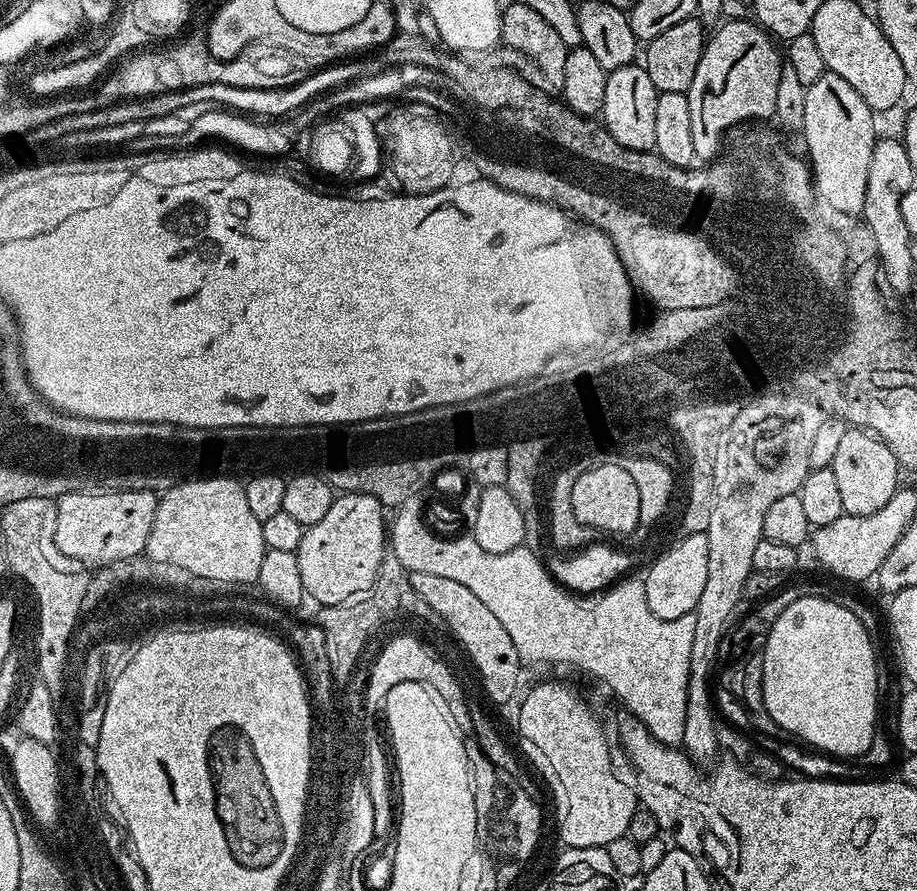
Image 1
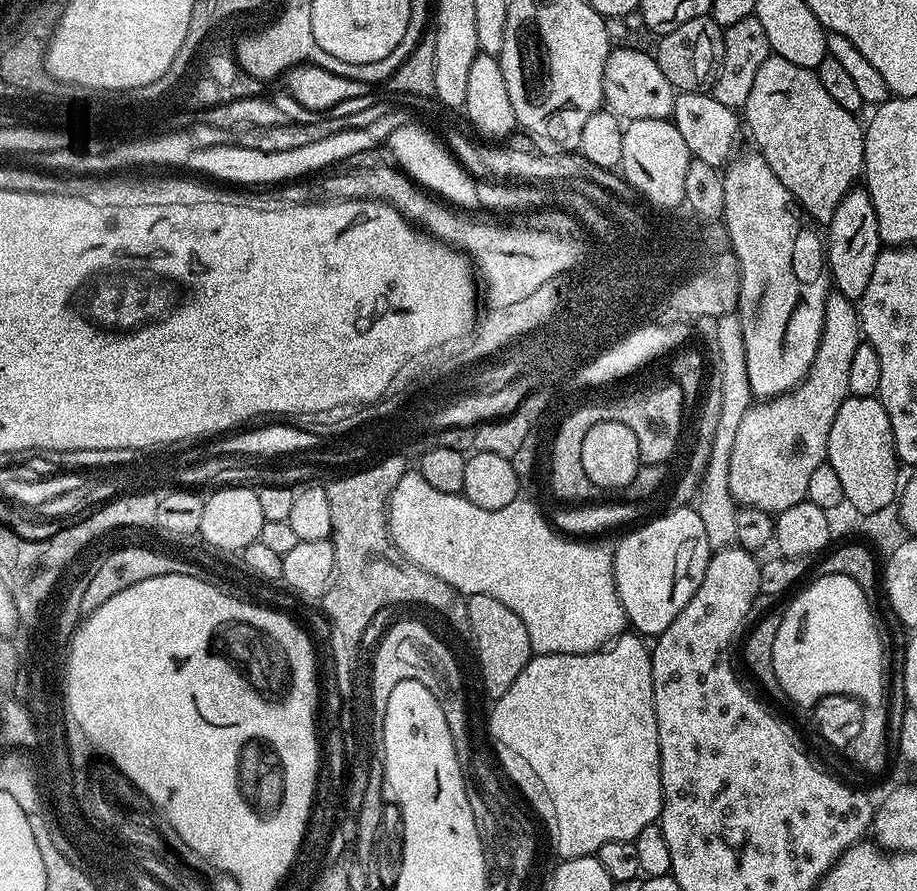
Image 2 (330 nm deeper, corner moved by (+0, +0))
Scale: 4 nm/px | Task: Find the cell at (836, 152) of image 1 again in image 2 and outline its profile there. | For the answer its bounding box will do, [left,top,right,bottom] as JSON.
[826,187,881,301]

